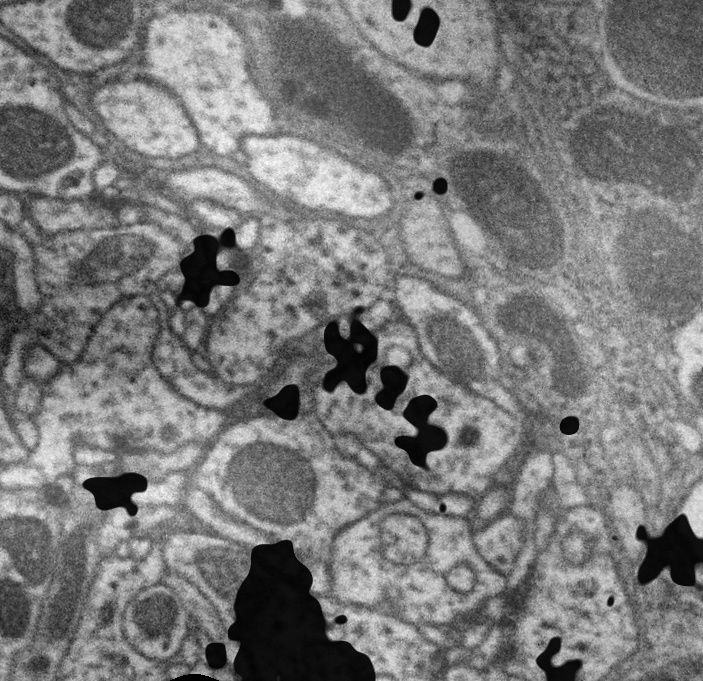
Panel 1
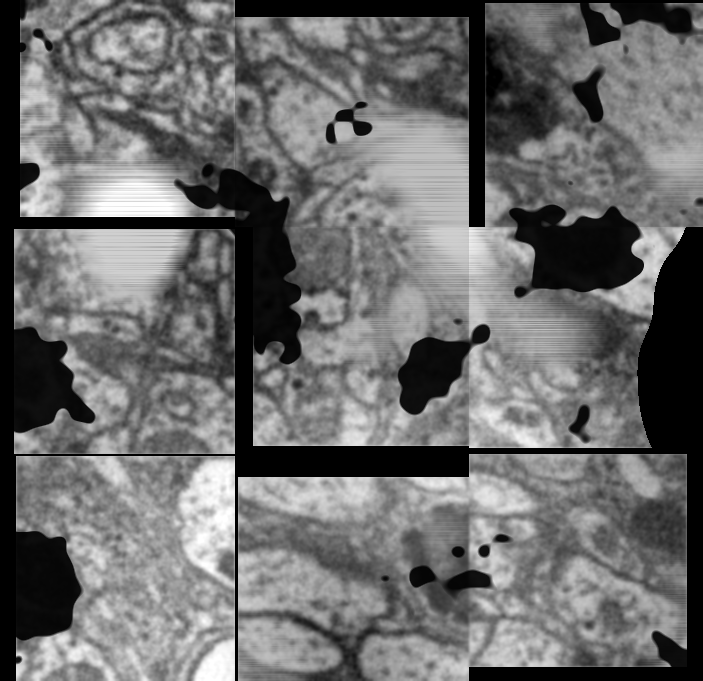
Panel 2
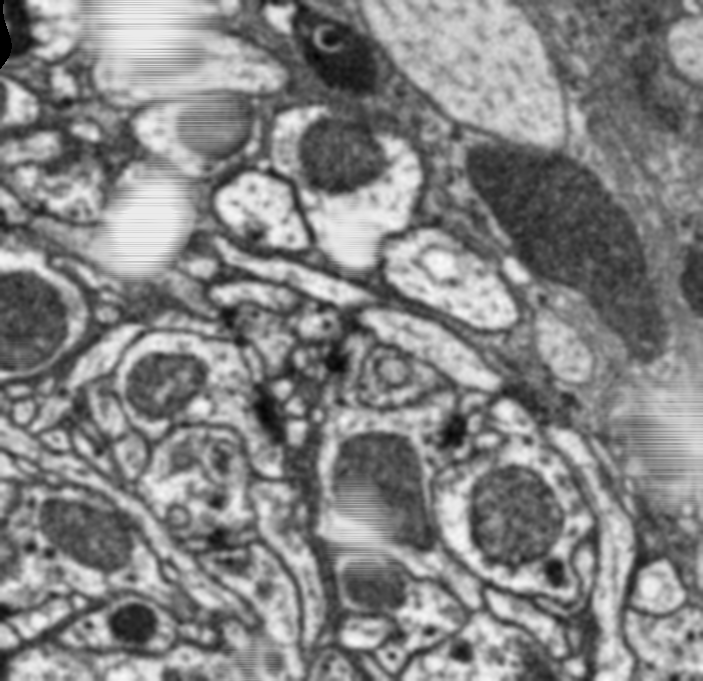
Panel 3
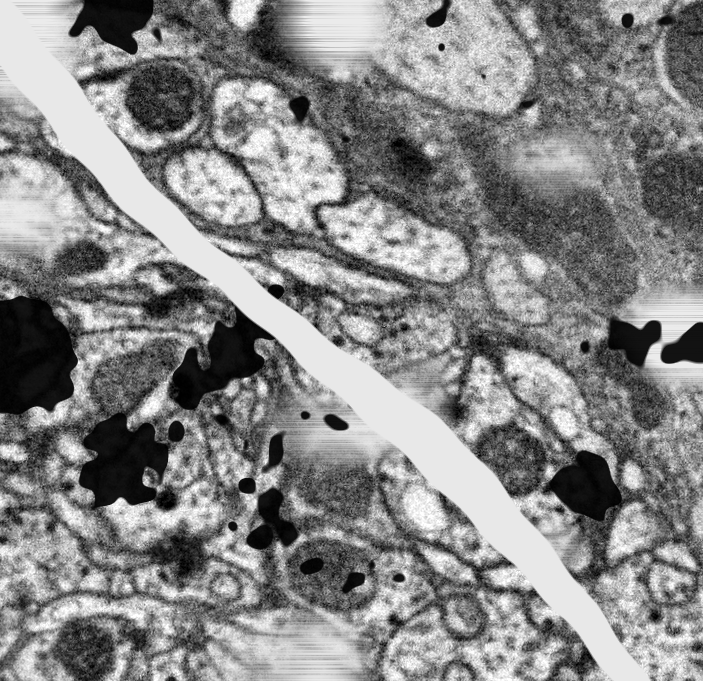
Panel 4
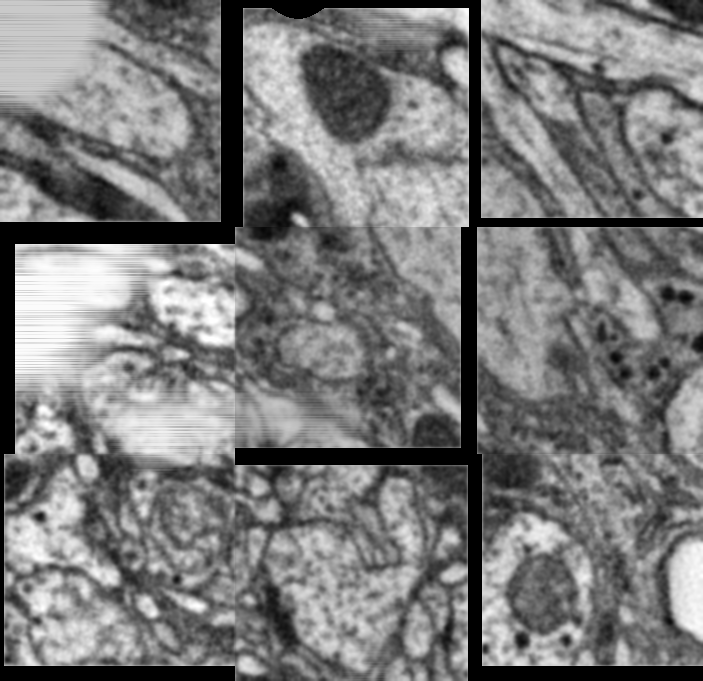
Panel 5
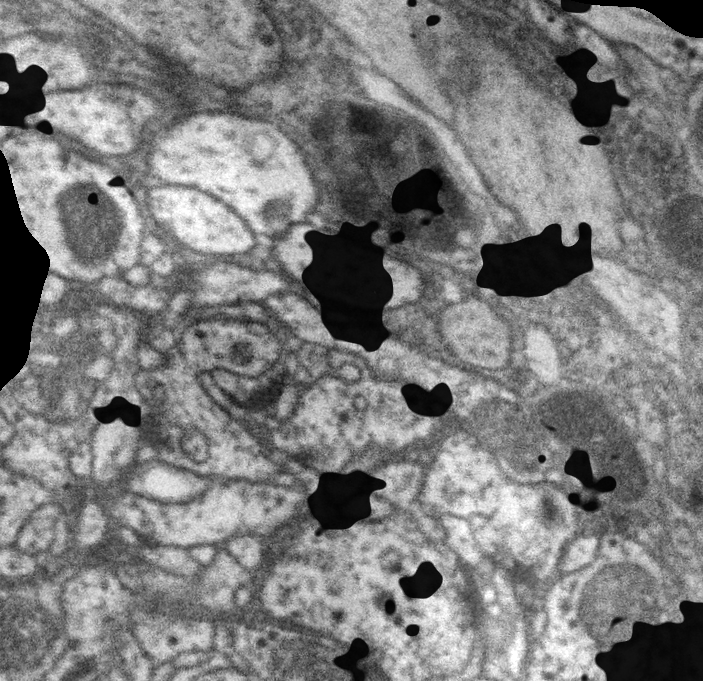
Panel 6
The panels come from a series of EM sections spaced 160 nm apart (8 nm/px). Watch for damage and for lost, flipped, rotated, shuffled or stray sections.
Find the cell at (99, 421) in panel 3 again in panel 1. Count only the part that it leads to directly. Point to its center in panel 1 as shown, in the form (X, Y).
(39, 364)

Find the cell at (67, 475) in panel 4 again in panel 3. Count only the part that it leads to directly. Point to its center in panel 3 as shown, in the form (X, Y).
(132, 453)

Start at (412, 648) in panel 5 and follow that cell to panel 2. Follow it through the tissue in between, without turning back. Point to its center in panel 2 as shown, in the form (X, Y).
(202, 262)

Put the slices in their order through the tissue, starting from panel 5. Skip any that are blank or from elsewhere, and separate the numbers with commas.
5, 2, 6, 1, 4, 3

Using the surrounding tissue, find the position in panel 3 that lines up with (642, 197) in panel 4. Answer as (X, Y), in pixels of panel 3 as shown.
(674, 267)

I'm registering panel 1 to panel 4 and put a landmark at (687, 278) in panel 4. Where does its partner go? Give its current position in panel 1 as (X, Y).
(615, 245)

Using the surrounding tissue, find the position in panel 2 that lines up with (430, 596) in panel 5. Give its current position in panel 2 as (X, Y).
(207, 241)

